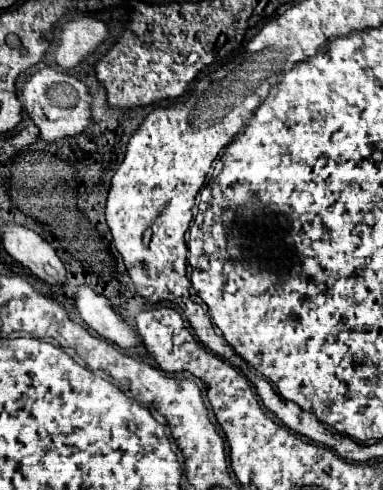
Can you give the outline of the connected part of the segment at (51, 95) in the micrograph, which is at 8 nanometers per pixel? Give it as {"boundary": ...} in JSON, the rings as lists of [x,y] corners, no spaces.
{"boundary":[[[41,68],[39,72],[31,74],[29,80],[23,84],[23,106],[33,120],[35,126],[41,130],[43,140],[59,140],[65,136],[81,134],[89,128],[91,122],[91,94],[89,88],[71,74],[63,74],[53,68]]]}

